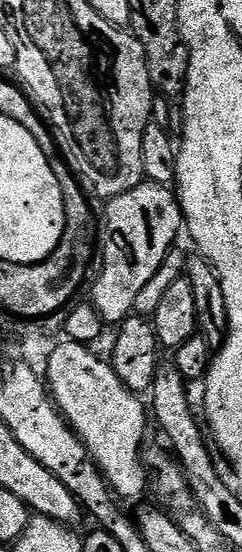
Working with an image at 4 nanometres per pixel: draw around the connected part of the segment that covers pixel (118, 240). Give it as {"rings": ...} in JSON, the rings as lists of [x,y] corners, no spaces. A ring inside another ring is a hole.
{"rings":[[[142,181],[140,186],[131,188],[119,196],[108,199],[105,210],[105,255],[101,258],[101,275],[93,286],[91,303],[105,324],[120,324],[133,314],[135,296],[147,285],[147,280],[159,272],[163,260],[174,249],[177,233],[182,233],[183,219],[181,206],[177,203],[174,191],[169,186],[158,186],[155,182]]]}

